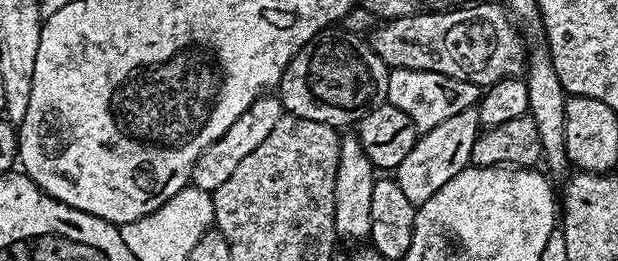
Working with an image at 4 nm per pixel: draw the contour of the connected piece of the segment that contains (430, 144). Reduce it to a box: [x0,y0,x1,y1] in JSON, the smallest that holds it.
[393,106,480,207]

